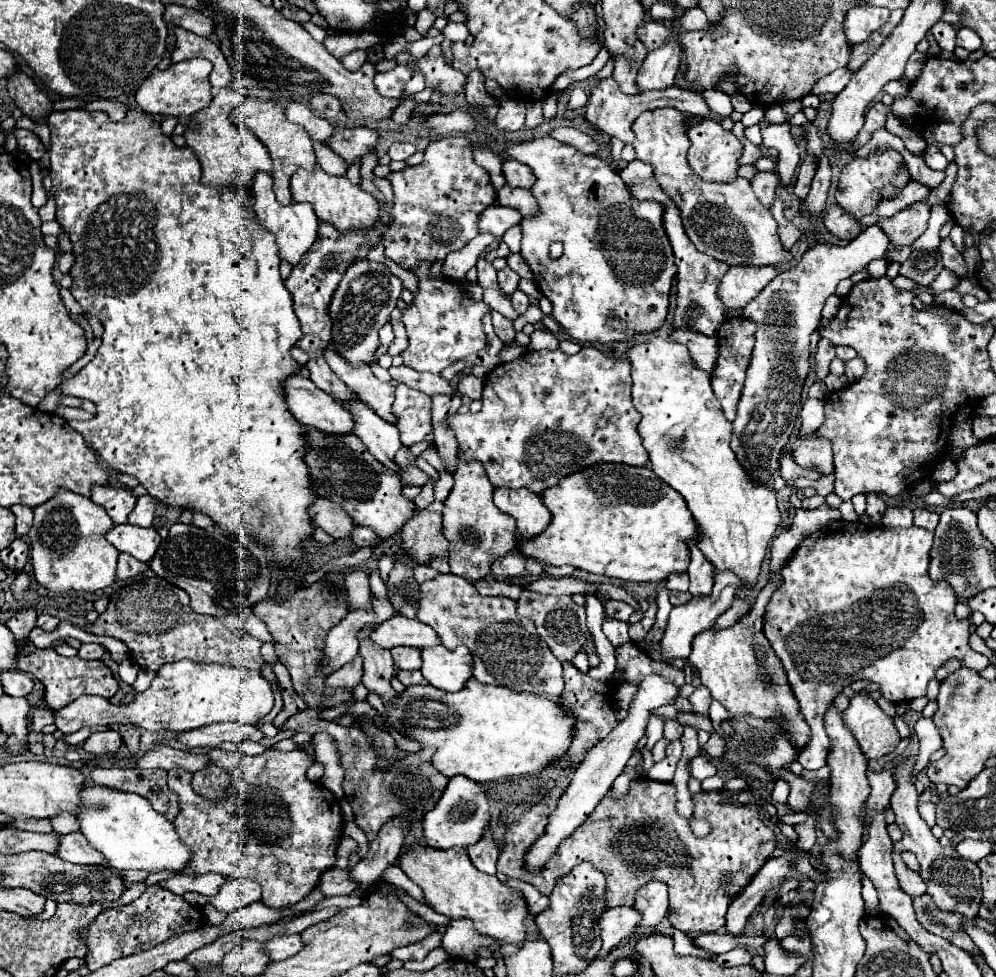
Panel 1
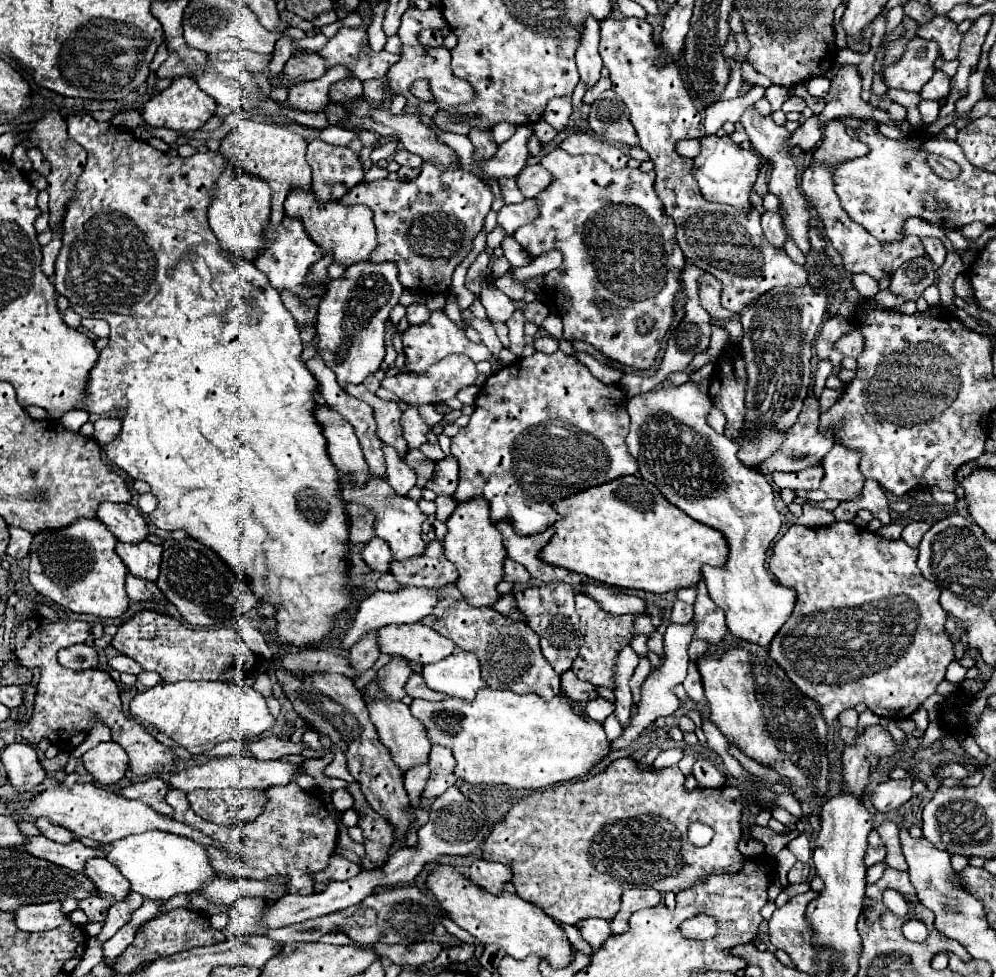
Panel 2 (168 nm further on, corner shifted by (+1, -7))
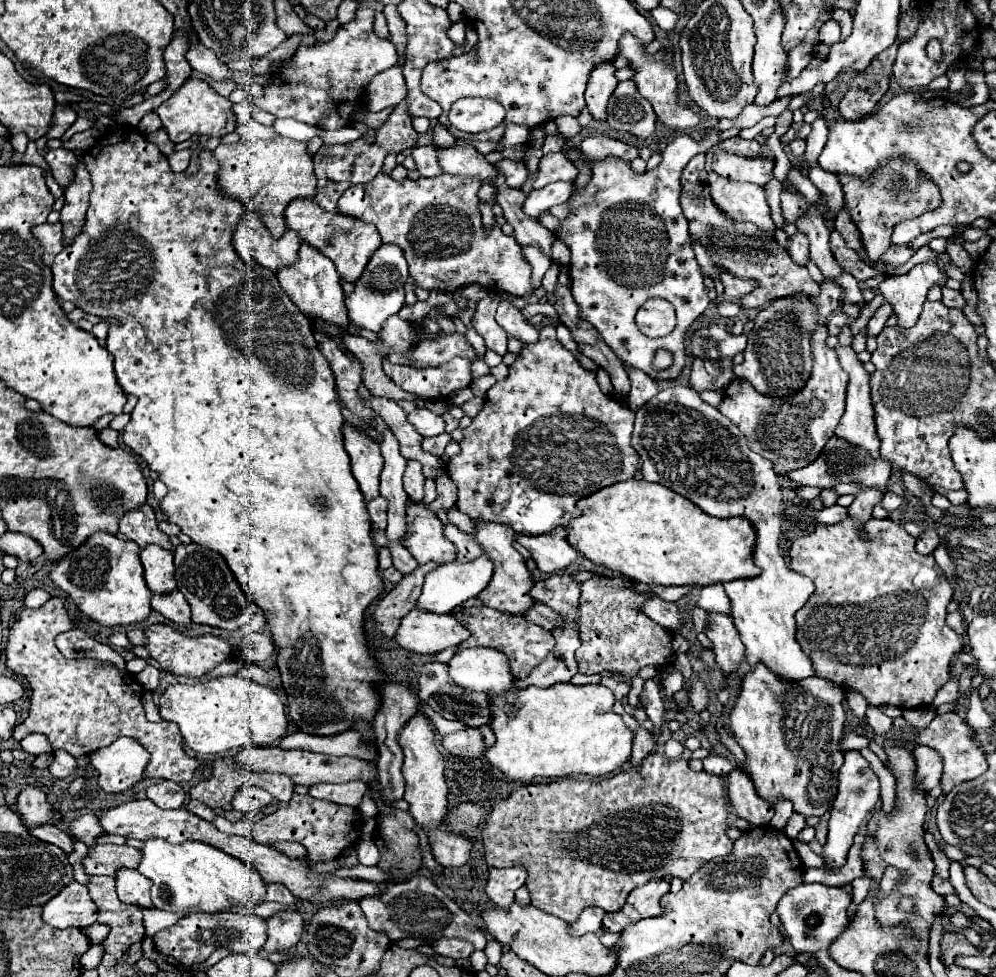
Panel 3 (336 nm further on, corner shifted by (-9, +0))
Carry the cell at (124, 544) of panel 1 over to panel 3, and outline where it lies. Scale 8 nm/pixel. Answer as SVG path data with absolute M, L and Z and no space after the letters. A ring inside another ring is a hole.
M148 544L146 548L140 550L140 560L144 566L144 578L150 590L160 594L176 588L172 550L166 550L158 544Z

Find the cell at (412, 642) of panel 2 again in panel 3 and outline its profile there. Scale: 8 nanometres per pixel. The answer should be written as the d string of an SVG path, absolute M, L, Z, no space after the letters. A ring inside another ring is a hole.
M414 608L402 618L396 642L410 652L436 654L458 646L468 634L470 632L450 614L430 614Z

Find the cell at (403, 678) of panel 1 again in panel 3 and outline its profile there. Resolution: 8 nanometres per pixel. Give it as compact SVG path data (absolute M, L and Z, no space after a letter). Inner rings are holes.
M440 662L424 664L418 684L420 684L420 688L418 688L420 700L430 704L444 718L462 720L468 726L484 726L484 724L488 724L488 718L490 718L488 694L474 694L470 690L462 690L462 688L454 686L454 682L450 682L450 676L446 676L446 664L440 664Z

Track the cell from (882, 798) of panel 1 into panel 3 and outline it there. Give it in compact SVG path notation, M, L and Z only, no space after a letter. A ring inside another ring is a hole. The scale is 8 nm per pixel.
M916 746L914 748L914 758L916 758L916 772L914 772L914 782L922 790L932 790L942 776L942 760L938 758L938 752L928 748L928 746Z

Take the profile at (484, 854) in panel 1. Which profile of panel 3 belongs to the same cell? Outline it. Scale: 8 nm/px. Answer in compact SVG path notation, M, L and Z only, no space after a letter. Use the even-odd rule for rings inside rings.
M522 866L512 868L490 868L486 894L490 902L508 908L514 902L514 892L524 884L528 872Z

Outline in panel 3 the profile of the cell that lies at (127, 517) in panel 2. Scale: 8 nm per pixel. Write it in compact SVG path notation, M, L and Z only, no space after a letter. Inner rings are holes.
M148 504L128 510L120 520L120 528L116 536L122 540L132 540L140 548L144 548L146 544L158 544L162 548L172 548L168 542L168 536L158 528L154 510Z

